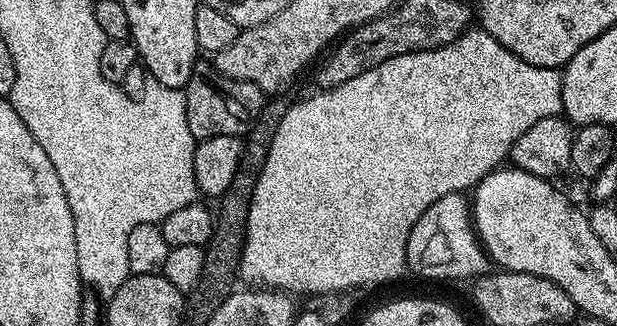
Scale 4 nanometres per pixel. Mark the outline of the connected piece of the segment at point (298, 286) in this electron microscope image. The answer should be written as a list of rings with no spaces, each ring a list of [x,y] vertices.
[[[471,27],[453,43],[429,51],[417,51],[385,59],[385,63],[377,63],[373,71],[365,71],[365,75],[349,79],[349,83],[315,91],[312,97],[307,97],[296,105],[292,104],[273,135],[265,167],[251,196],[247,216],[247,238],[243,258],[239,264],[240,278],[255,287],[266,287],[271,291],[290,291],[295,295],[337,293],[370,287],[369,285],[387,285],[390,281],[397,280],[402,273],[408,272],[407,244],[417,219],[421,219],[421,215],[425,215],[425,211],[429,211],[429,207],[433,207],[437,199],[450,193],[470,190],[479,184],[482,177],[500,168],[510,158],[511,149],[517,143],[517,139],[521,139],[521,135],[525,135],[525,131],[529,131],[533,123],[560,116],[563,113],[562,86],[563,79],[559,69],[533,67],[525,63],[525,59],[501,47],[501,43],[497,43],[497,39],[493,39],[493,35],[486,33],[483,28]]]

